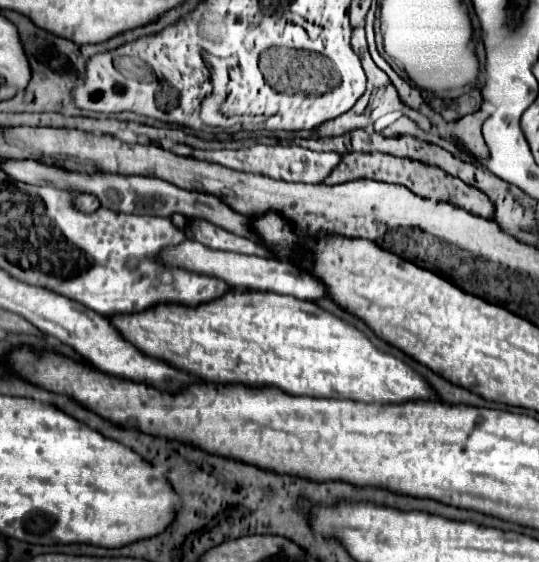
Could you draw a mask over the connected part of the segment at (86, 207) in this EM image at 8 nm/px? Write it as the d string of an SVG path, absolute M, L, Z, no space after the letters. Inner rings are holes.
M72 192L72 196L76 198L76 208L80 212L96 212L100 208L100 202L98 202L98 198L94 194L88 194L88 192L76 194L76 192Z

